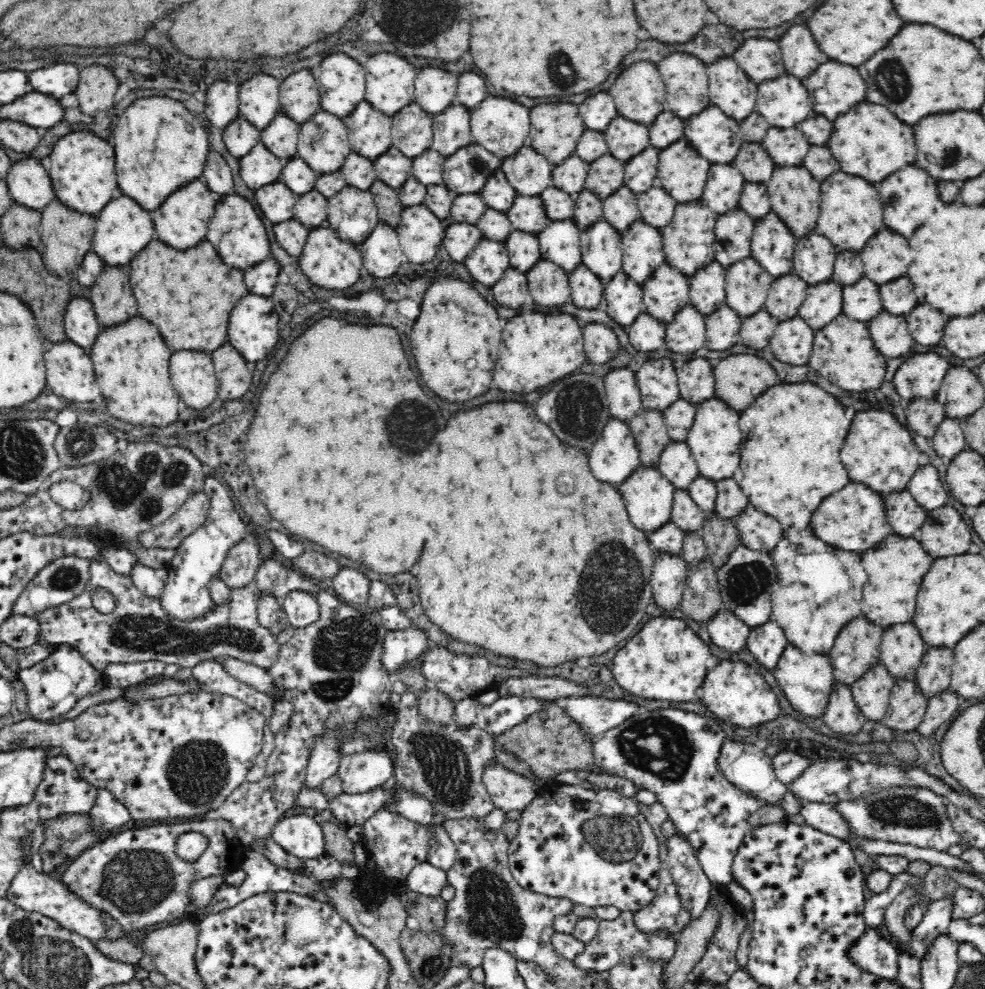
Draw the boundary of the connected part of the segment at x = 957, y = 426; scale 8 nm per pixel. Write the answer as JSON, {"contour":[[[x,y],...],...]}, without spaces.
{"contour":[[[946,417],[938,426],[936,434],[930,439],[938,456],[952,459],[958,452],[968,448],[960,422],[960,419],[948,419]]]}

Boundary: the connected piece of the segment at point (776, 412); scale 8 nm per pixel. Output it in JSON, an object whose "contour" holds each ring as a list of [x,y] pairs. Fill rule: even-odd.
{"contour":[[[810,382],[772,386],[768,392],[764,392],[764,396],[760,396],[760,400],[756,400],[756,404],[752,404],[752,408],[748,408],[748,412],[744,412],[744,416],[740,416],[740,430],[742,460],[733,479],[748,496],[749,504],[760,511],[764,510],[768,516],[774,516],[784,526],[808,526],[818,504],[850,482],[850,476],[846,474],[838,456],[840,440],[844,446],[846,434],[850,430],[850,420],[846,418],[844,406],[820,386],[814,386]]]}

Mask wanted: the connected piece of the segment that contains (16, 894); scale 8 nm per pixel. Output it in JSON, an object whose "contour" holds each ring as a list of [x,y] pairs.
{"contour":[[[30,835],[18,842],[20,849],[24,851],[24,856],[22,856],[22,864],[20,864],[18,874],[12,879],[11,885],[8,887],[7,900],[10,900],[24,911],[38,912],[48,916],[64,928],[88,937],[93,942],[98,939],[105,939],[106,931],[104,930],[104,921],[101,919],[101,912],[82,901],[60,879],[38,872],[33,867],[31,856],[29,856],[29,848],[32,847],[34,841],[32,841]]]}

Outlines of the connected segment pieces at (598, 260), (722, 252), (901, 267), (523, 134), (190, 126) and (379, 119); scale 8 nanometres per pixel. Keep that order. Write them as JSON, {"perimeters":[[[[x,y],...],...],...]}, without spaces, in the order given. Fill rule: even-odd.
{"perimeters":[[[[600,218],[581,231],[580,250],[581,262],[600,278],[603,286],[622,271],[621,232],[606,219]]],[[[742,210],[728,212],[715,222],[715,260],[725,268],[751,256],[750,244],[755,220]]],[[[880,230],[876,240],[860,252],[860,258],[866,268],[866,278],[876,284],[884,284],[900,278],[900,274],[906,274],[908,264],[912,262],[912,252],[902,236]]],[[[490,96],[484,102],[471,109],[471,133],[476,144],[484,147],[488,152],[503,160],[505,157],[516,154],[528,143],[530,133],[530,121],[526,106],[512,102],[508,98]]],[[[166,96],[140,98],[128,106],[122,116],[118,116],[112,138],[116,150],[118,186],[146,210],[158,208],[178,186],[198,178],[206,164],[207,152],[211,150],[206,130],[192,118],[180,101]],[[190,146],[200,146],[200,154],[178,154],[186,152]]],[[[366,99],[342,119],[348,127],[352,150],[360,156],[374,161],[392,146],[391,117],[377,111]]]]}

